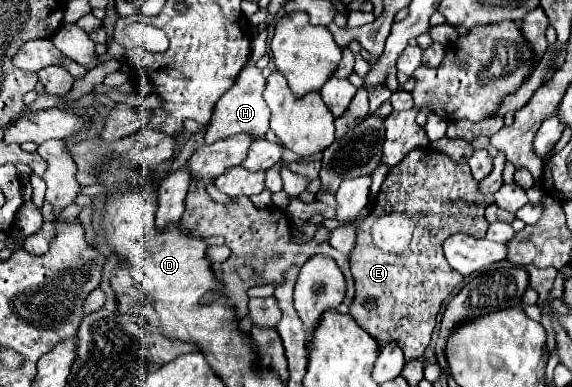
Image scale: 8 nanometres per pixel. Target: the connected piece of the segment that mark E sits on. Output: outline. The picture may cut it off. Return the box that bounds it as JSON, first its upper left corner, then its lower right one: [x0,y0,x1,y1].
[350,148,494,360]

